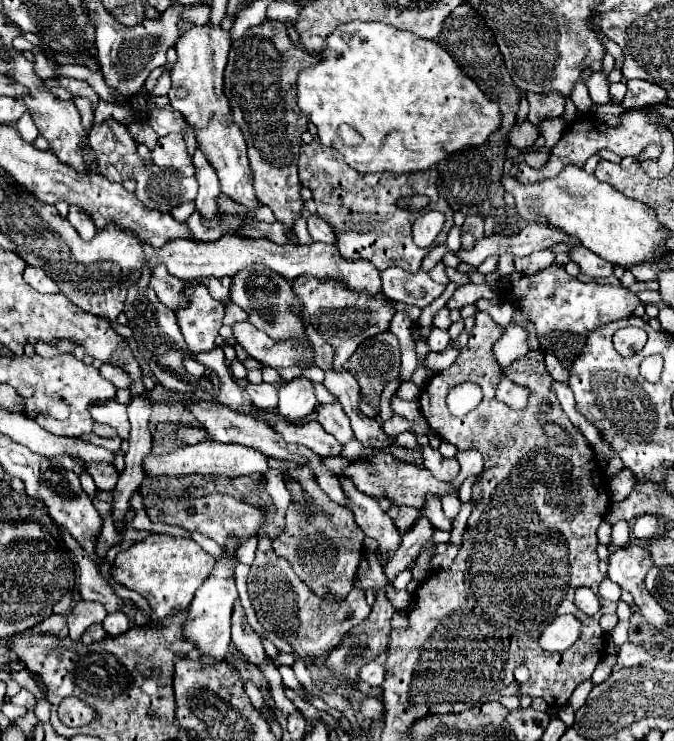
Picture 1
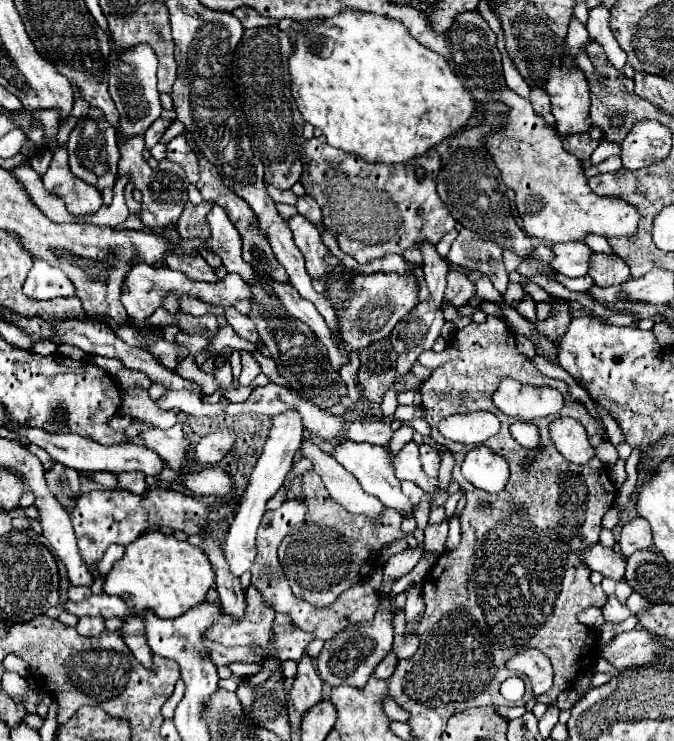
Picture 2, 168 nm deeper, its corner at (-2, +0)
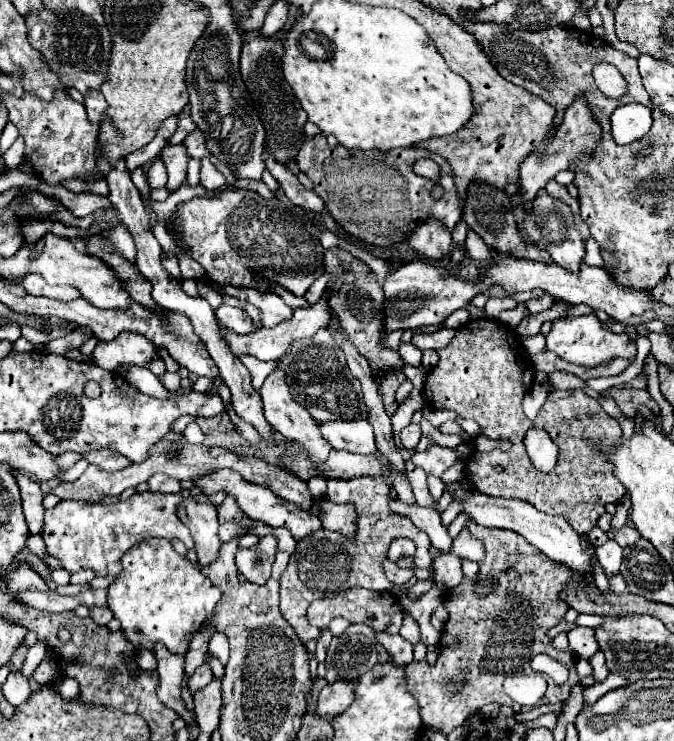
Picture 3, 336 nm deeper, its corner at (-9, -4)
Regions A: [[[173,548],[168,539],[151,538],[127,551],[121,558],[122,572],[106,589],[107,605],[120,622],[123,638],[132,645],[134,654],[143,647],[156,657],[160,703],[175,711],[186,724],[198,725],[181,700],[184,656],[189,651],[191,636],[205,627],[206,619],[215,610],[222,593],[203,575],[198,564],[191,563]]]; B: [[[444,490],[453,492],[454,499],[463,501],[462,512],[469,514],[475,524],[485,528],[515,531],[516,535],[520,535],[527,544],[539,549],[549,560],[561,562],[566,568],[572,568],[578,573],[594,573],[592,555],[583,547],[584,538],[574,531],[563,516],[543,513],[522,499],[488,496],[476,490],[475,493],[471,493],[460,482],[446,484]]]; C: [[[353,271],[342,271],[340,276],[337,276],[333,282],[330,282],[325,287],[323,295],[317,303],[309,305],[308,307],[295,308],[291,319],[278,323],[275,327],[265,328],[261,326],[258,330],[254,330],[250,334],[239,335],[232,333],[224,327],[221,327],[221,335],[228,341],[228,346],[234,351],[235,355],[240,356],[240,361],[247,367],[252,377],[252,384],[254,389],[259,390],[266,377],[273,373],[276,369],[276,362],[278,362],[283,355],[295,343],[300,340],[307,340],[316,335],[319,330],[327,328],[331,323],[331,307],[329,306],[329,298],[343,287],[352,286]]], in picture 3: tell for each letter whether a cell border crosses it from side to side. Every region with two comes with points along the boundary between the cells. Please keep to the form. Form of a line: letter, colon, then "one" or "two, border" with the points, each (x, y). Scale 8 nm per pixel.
A: two, border (152, 651), (152, 648), (160, 641), (172, 652), (184, 655)
B: one
C: two, border (240, 356), (245, 353), (261, 360), (273, 360), (275, 362)

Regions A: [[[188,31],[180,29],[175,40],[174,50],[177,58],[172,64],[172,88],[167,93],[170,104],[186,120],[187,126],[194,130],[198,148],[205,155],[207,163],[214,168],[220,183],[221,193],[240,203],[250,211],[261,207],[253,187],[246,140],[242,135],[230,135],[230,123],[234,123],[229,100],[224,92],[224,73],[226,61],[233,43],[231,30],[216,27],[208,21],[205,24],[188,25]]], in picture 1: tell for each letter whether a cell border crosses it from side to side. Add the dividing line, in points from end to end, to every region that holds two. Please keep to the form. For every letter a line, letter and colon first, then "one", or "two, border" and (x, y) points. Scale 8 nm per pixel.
A: one

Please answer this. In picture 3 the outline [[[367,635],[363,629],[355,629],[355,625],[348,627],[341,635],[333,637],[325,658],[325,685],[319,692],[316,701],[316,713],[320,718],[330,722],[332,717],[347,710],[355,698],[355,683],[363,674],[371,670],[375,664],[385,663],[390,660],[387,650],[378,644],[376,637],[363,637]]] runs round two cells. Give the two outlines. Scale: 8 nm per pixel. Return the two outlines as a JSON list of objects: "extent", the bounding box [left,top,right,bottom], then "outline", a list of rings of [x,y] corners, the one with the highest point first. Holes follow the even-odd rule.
[{"extent":[325,625,390,684],"outline":[[[355,625],[348,627],[341,635],[333,637],[325,658],[325,681],[332,684],[340,681],[358,682],[363,674],[371,670],[375,664],[390,660],[387,650],[378,644],[376,637],[363,637],[367,635],[363,629],[355,629]]]},{"extent":[316,682,355,722],"outline":[[[336,682],[325,685],[316,701],[316,713],[320,718],[330,722],[332,717],[347,710],[355,698],[354,682]]]}]

